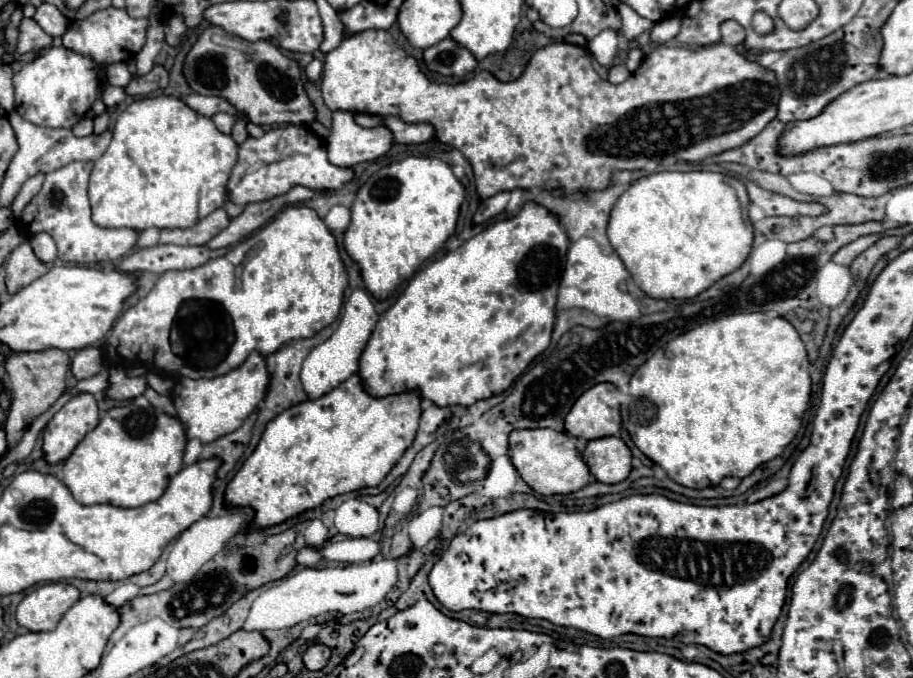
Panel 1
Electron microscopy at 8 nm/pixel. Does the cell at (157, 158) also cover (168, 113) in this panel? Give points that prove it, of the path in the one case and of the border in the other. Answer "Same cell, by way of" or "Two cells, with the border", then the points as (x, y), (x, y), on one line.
Same cell, by way of (162, 145)

